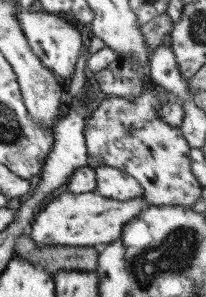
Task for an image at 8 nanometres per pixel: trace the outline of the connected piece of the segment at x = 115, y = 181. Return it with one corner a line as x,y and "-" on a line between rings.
91,165
91,168
95,173
96,182
93,192
103,198
124,201
143,196
143,188
129,174
104,165

